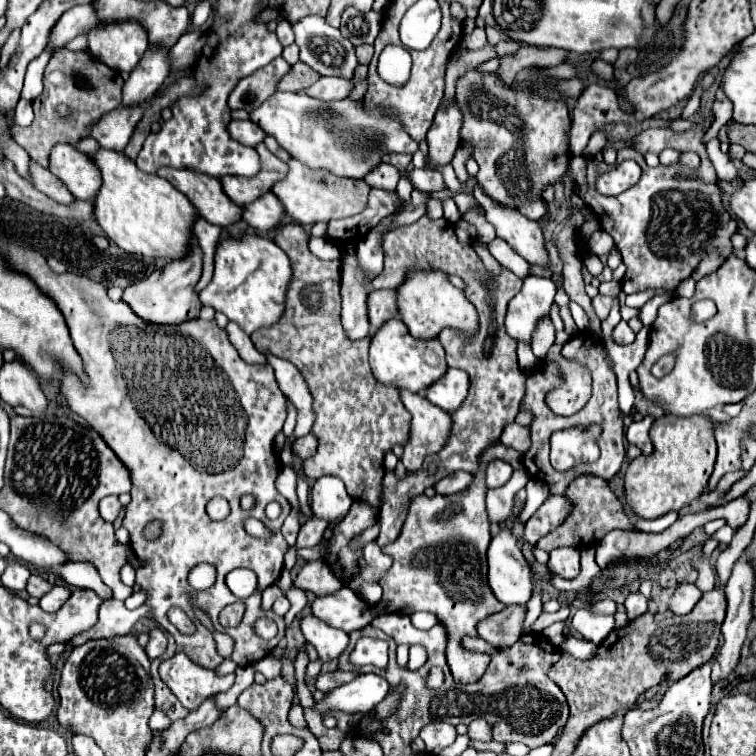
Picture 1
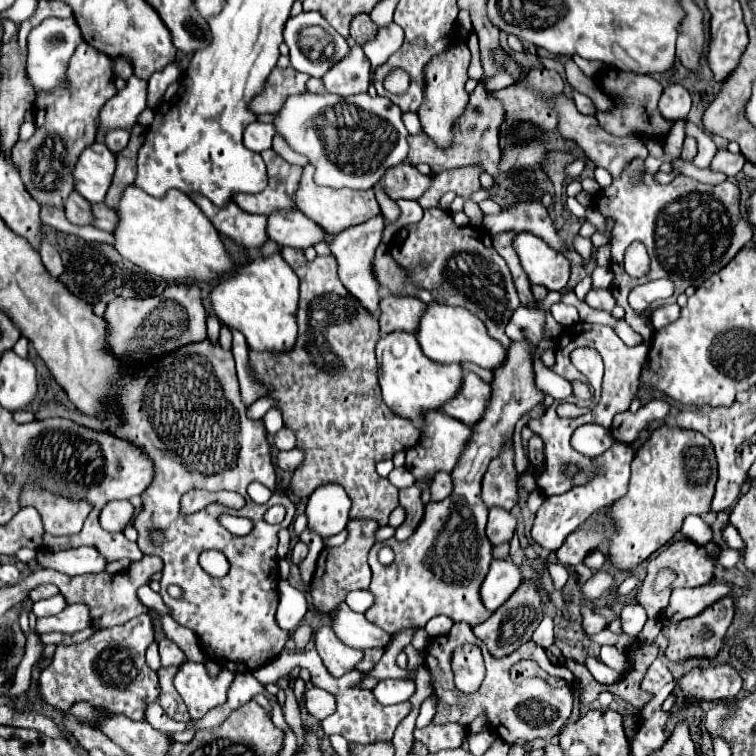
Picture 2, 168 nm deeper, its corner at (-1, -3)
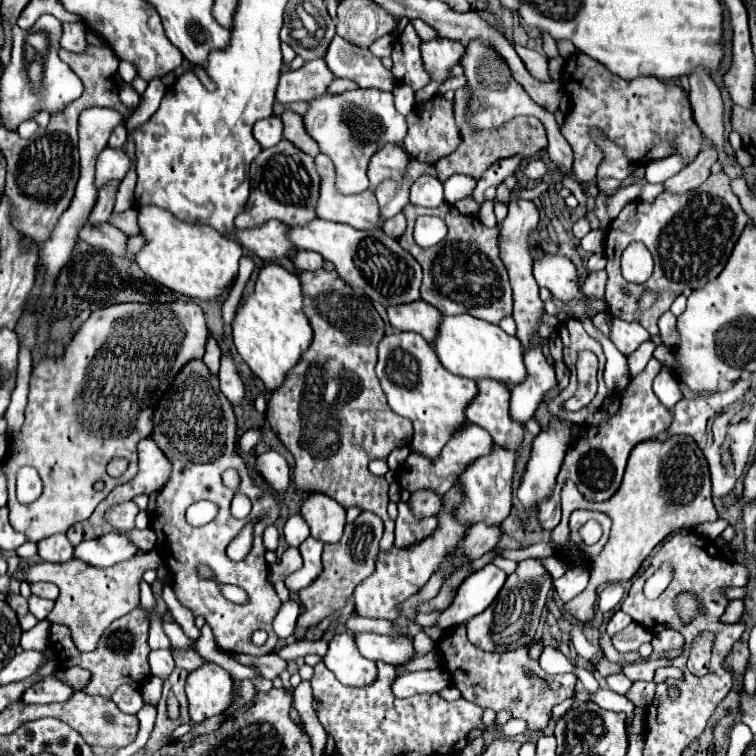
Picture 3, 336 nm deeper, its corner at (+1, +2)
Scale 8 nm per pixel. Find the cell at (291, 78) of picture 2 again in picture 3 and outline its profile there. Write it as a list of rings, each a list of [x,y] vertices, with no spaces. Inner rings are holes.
[[[317,59],[317,63],[311,63],[315,69],[309,71],[309,79],[303,77],[303,69],[297,71],[285,71],[281,73],[279,87],[277,87],[277,101],[279,103],[293,103],[293,101],[309,101],[319,95],[327,93],[327,83],[331,83],[335,77],[331,75],[329,67],[323,63],[323,59]]]

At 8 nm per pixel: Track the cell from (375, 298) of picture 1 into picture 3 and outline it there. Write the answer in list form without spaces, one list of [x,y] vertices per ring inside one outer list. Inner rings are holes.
[[[419,299],[407,305],[397,305],[387,309],[389,323],[399,331],[415,331],[423,335],[429,343],[435,339],[435,331],[439,331],[439,319],[443,317],[439,309]]]

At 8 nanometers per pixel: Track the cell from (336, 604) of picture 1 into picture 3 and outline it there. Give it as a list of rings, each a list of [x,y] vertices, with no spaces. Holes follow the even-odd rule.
[[[357,633],[357,647],[363,657],[371,661],[383,661],[395,667],[403,667],[415,659],[413,639],[409,637],[391,637],[377,633]]]

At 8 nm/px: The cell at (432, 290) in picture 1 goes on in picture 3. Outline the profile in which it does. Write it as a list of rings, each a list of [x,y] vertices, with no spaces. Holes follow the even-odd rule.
[[[445,315],[439,325],[439,335],[435,339],[435,351],[443,367],[459,377],[469,379],[495,379],[509,387],[519,385],[527,379],[527,369],[523,365],[523,345],[517,337],[507,335],[499,325],[475,319],[471,315]]]

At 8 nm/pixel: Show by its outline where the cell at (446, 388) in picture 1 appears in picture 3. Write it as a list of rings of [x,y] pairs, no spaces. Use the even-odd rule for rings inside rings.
[[[491,379],[477,381],[477,387],[479,395],[467,407],[467,419],[489,431],[495,445],[517,451],[523,443],[525,427],[509,415],[509,389]]]

